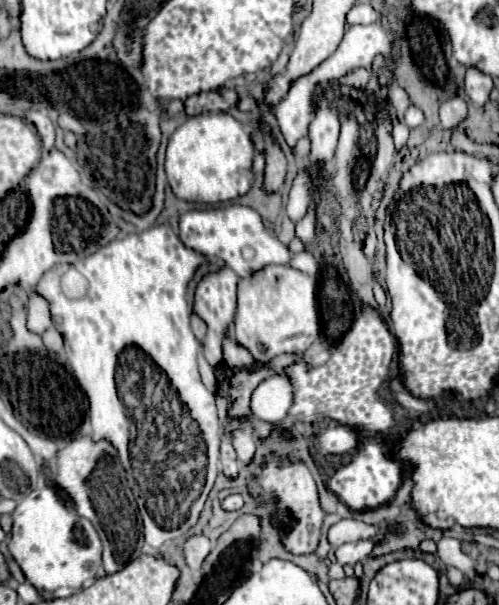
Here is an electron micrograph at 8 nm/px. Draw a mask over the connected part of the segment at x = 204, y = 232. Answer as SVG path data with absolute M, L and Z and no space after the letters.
M238 204L226 208L192 210L182 214L180 238L184 246L192 248L194 252L210 258L220 258L242 278L252 276L256 270L262 270L268 264L288 264L292 260L290 248L264 230L264 222L260 214L248 206L238 206Z

